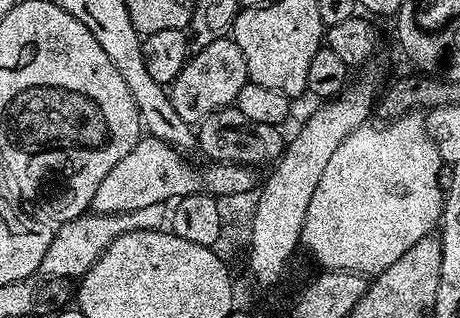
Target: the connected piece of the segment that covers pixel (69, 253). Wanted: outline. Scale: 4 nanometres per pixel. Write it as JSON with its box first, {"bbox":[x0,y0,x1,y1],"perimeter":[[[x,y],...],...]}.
{"bbox":[35,200,177,281],"perimeter":[[[166,200],[162,203],[152,203],[133,213],[87,213],[57,226],[53,232],[50,248],[36,269],[35,278],[41,281],[50,278],[82,277],[104,253],[106,247],[122,234],[129,233],[131,230],[169,230],[174,223],[176,202],[177,200]]]}

